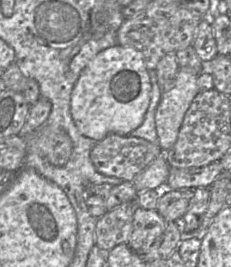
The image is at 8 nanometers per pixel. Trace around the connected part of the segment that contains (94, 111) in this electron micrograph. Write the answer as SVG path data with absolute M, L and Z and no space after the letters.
M116 44L100 51L82 70L71 94L71 115L80 134L101 141L110 134L127 136L144 121L152 85L141 51Z

